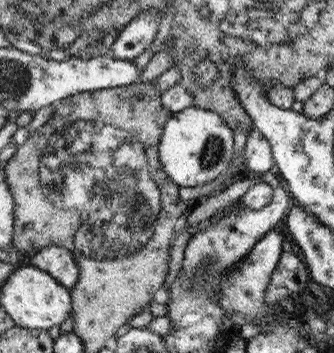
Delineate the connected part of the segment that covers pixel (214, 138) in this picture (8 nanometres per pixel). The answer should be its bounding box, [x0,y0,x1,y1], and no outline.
[158,106,234,188]

